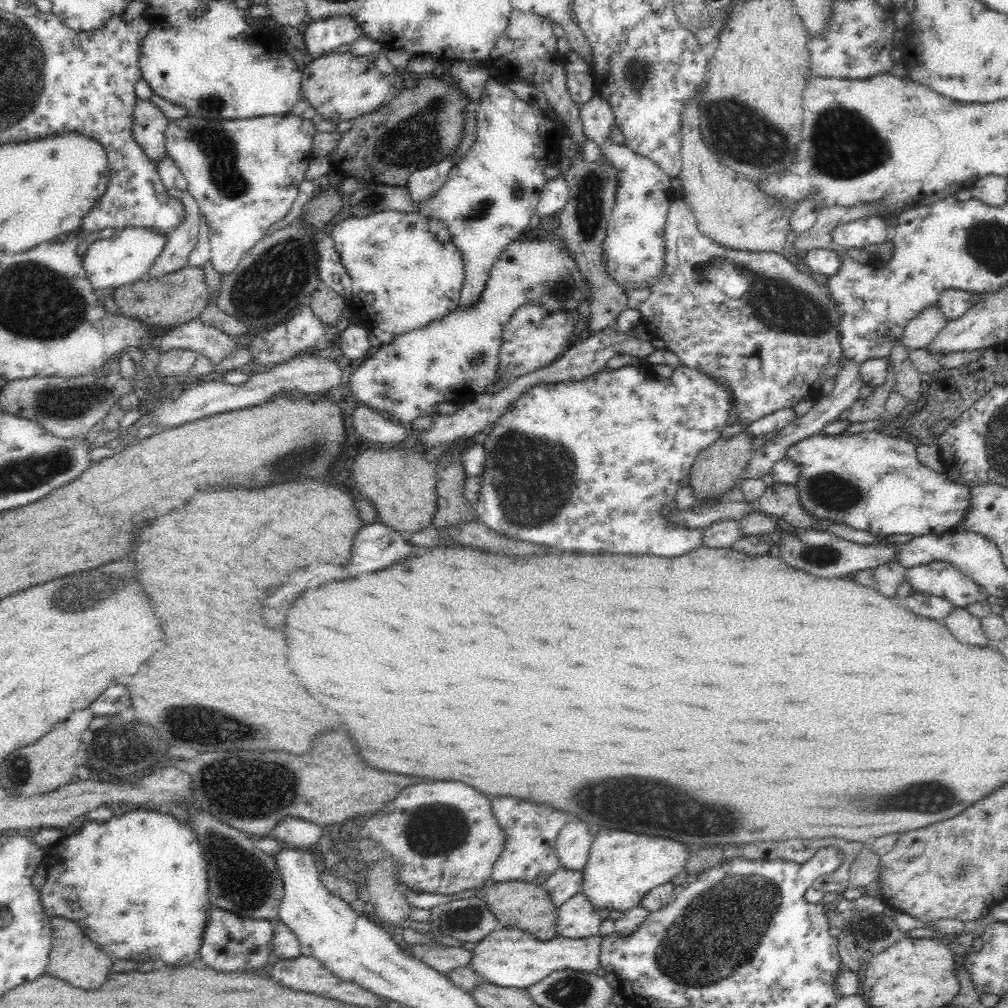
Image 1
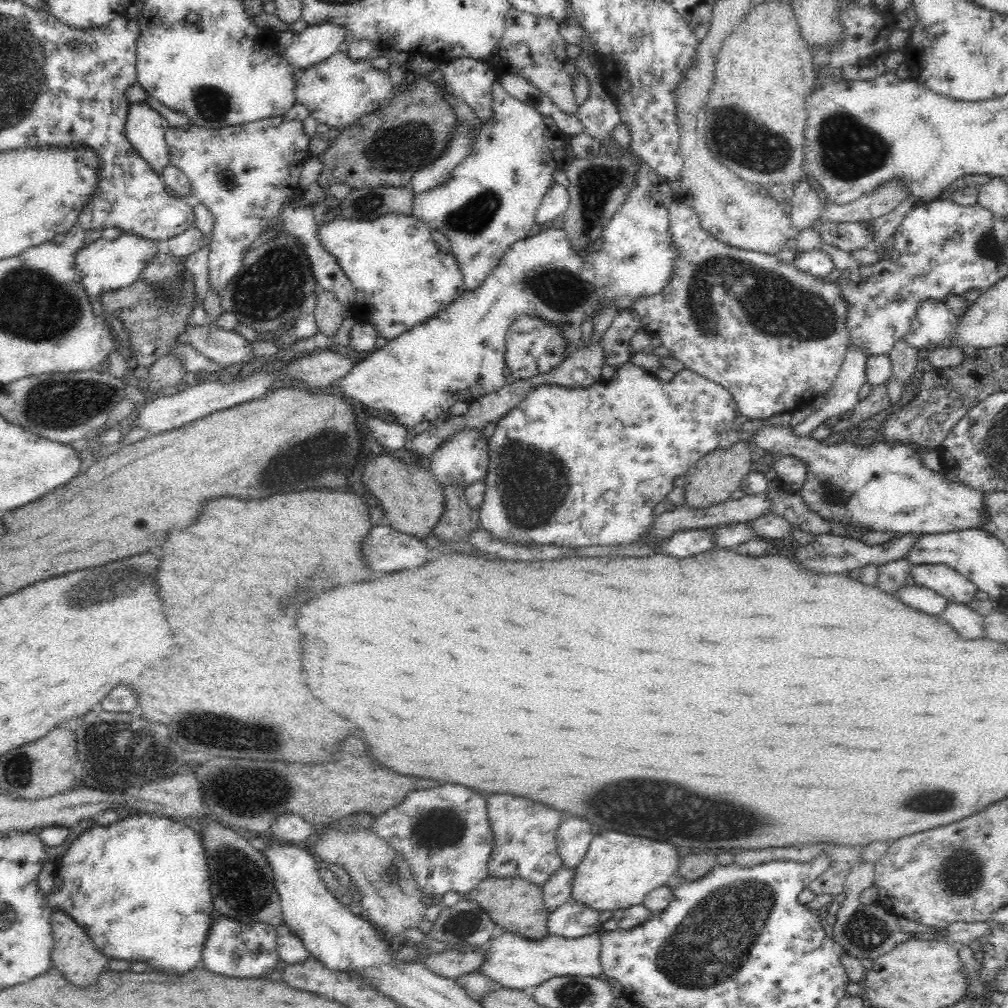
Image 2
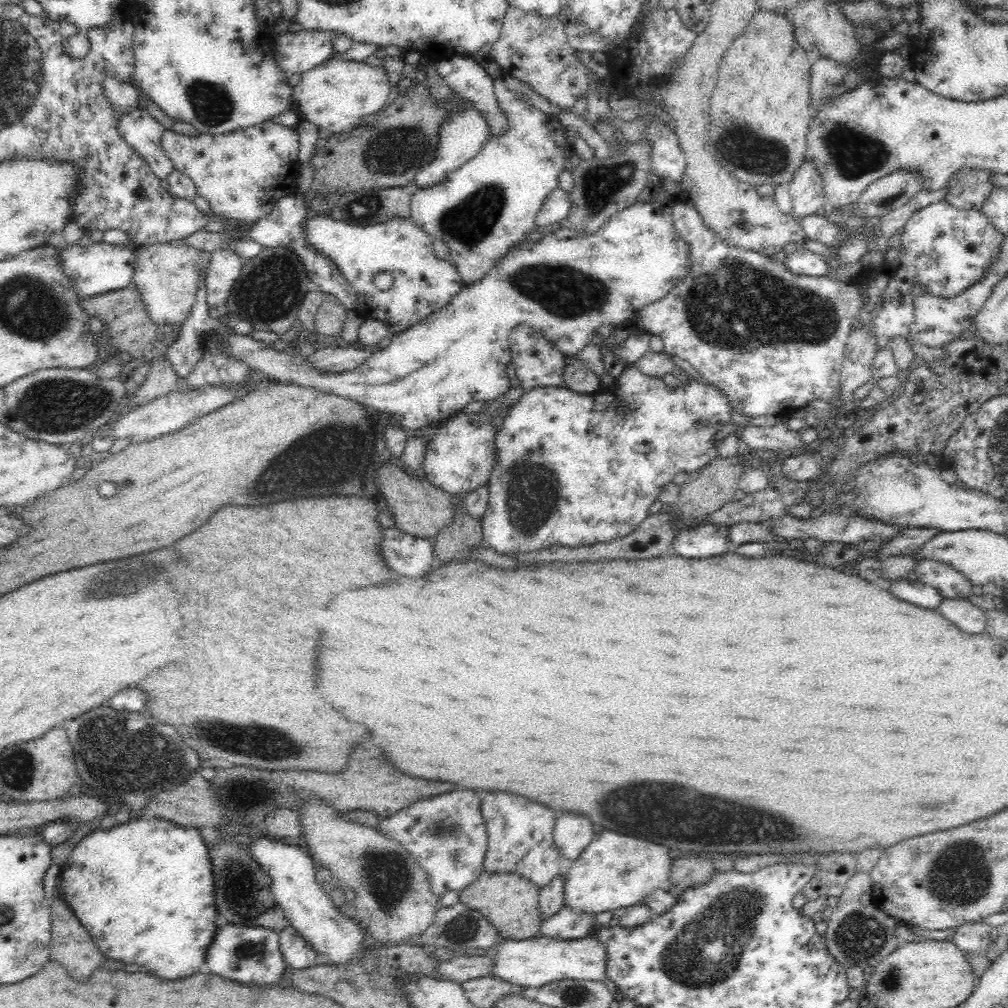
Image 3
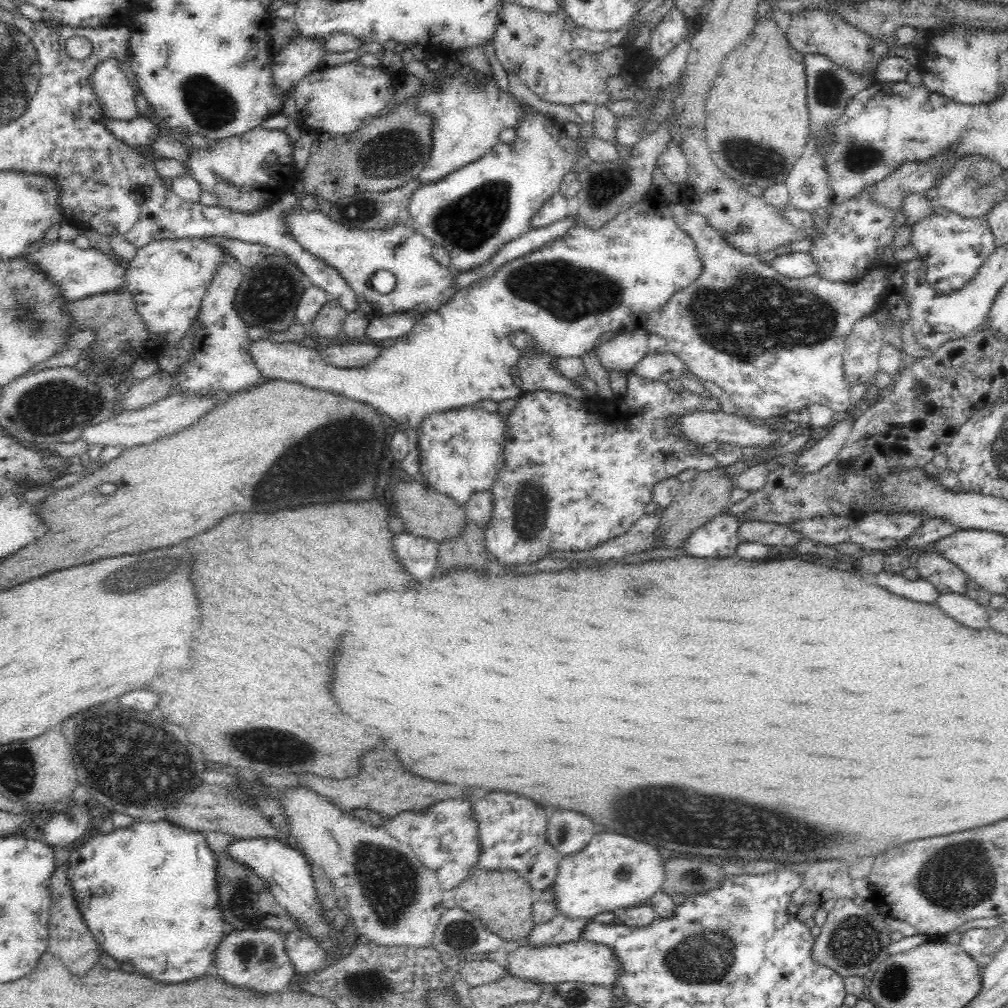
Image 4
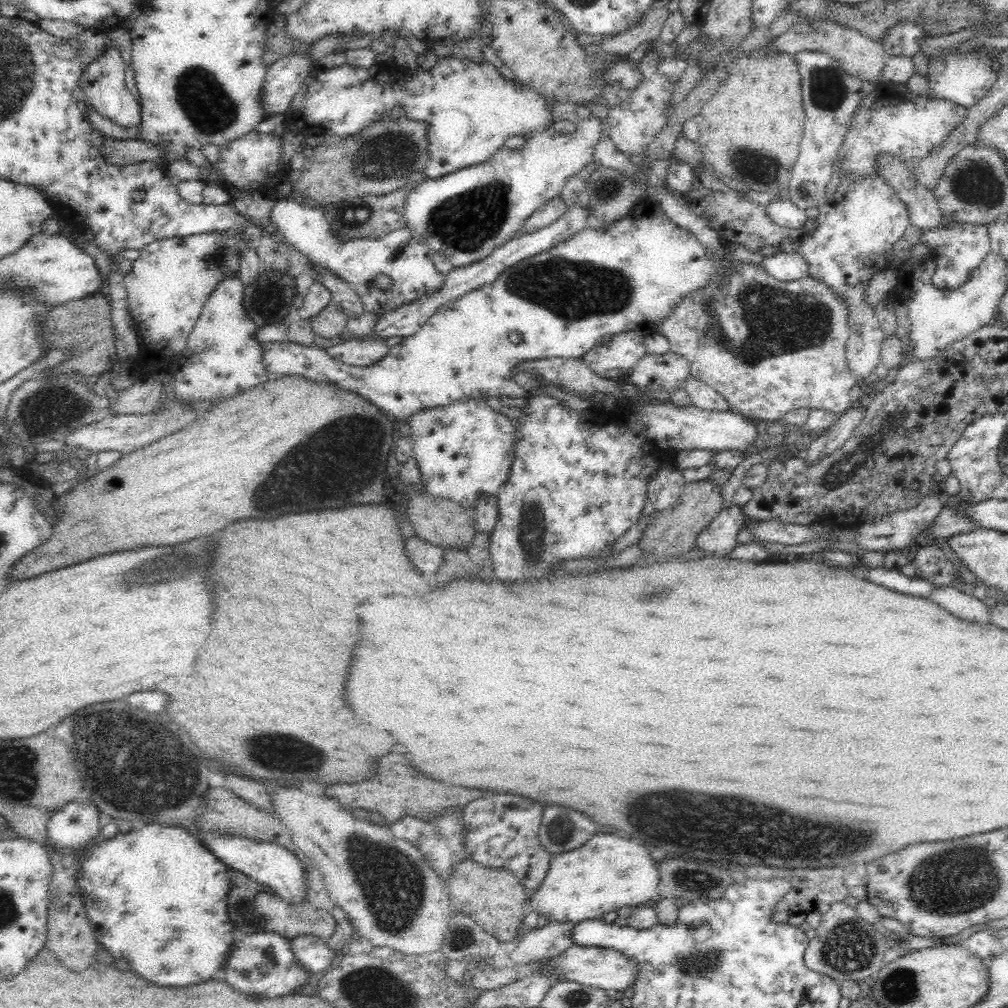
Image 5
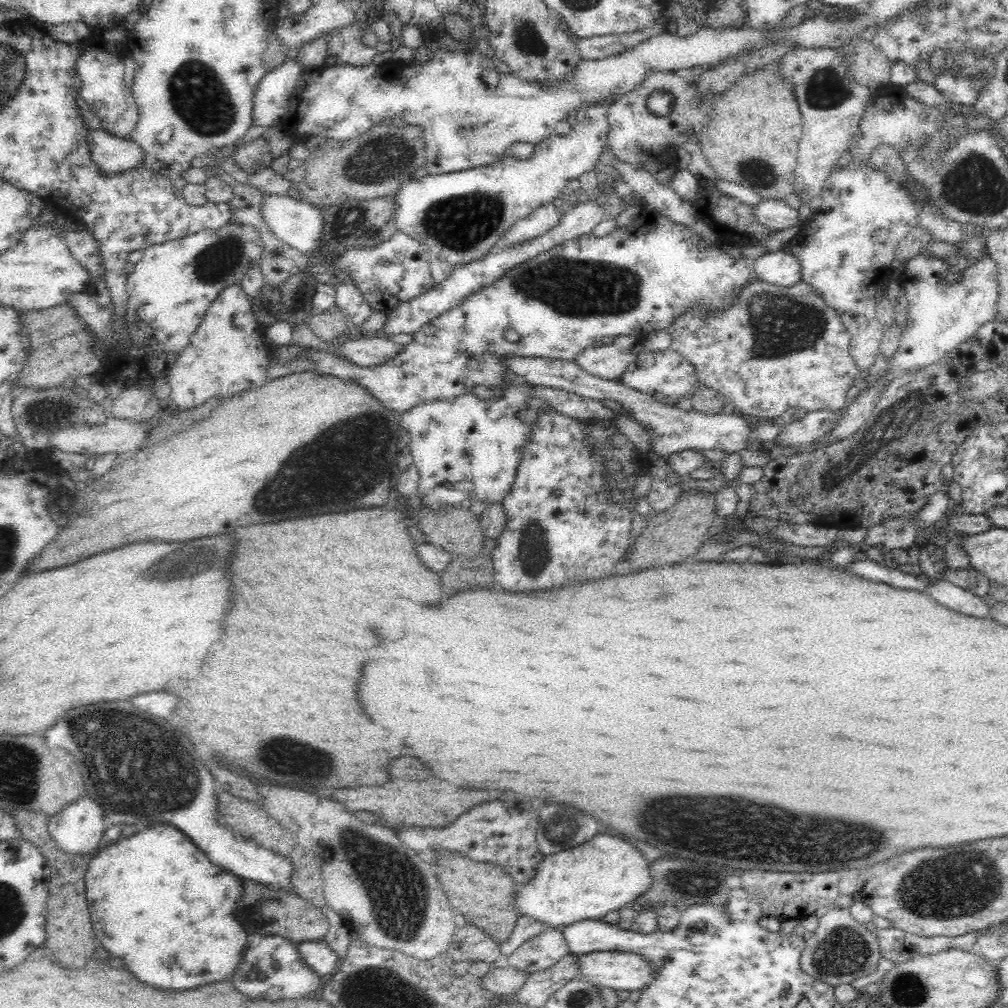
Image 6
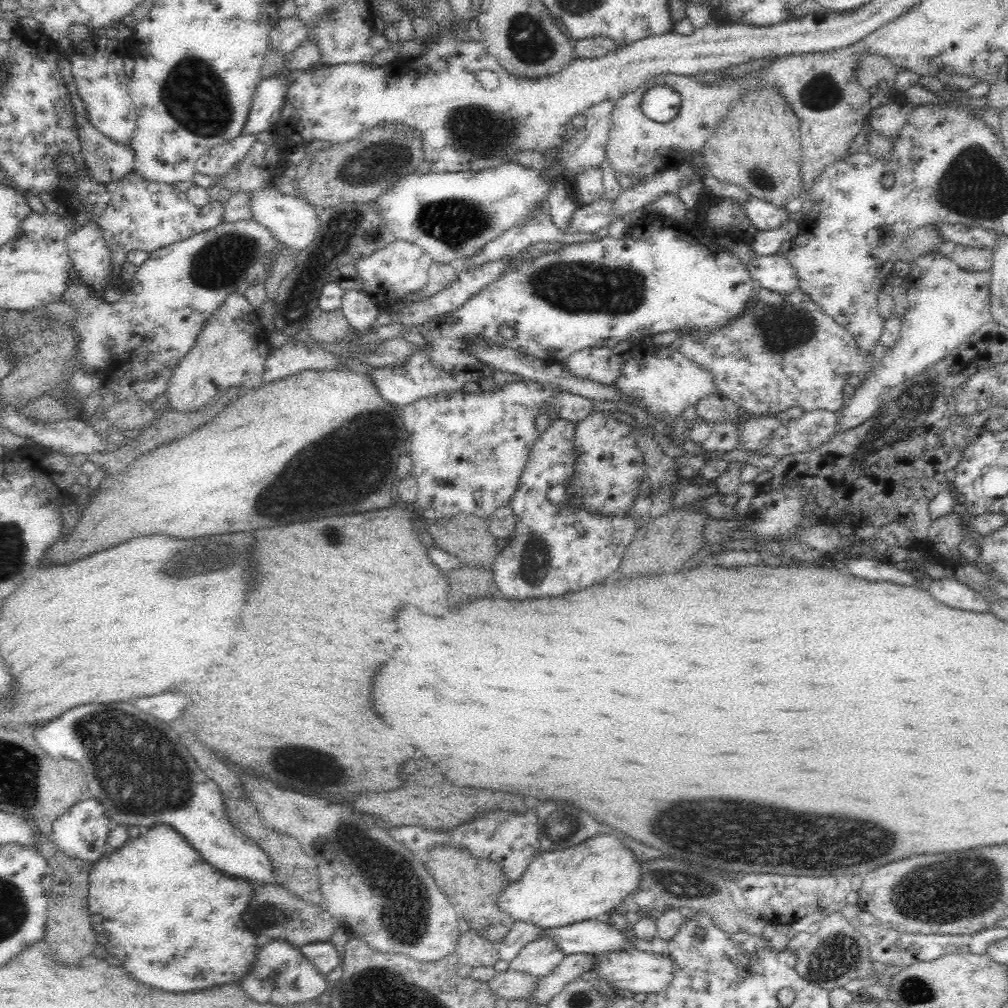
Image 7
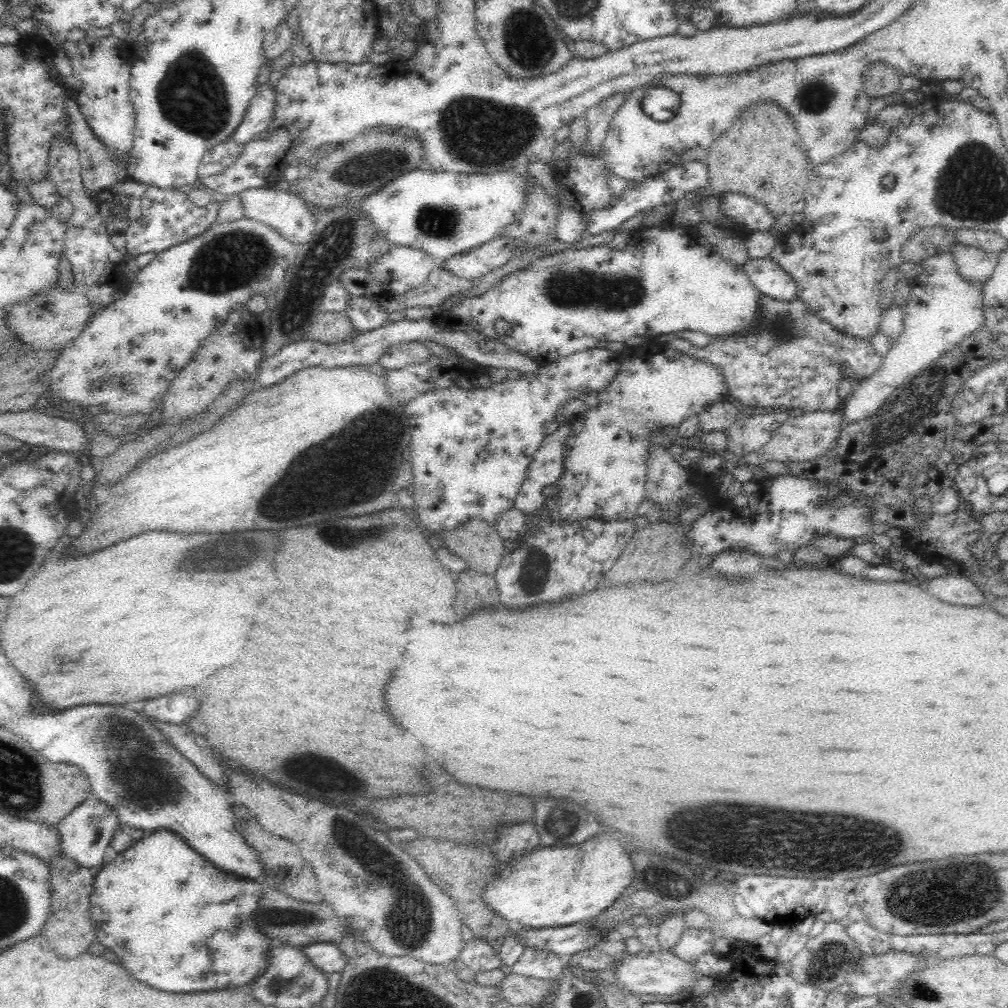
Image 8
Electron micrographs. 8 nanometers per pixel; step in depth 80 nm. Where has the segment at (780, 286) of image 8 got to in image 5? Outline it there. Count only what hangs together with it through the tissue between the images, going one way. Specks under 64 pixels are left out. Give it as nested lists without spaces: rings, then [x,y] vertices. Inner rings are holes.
[[[786,246],[779,253],[766,253],[766,258],[759,263],[766,275],[784,282],[800,280],[808,272],[806,261],[792,248]]]

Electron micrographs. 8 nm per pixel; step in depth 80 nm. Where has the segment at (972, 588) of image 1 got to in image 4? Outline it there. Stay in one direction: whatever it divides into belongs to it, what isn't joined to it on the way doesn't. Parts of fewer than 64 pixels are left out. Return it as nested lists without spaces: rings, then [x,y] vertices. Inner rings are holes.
[[[926,551],[917,558],[920,579],[929,580],[938,593],[967,592],[967,574],[938,551]]]

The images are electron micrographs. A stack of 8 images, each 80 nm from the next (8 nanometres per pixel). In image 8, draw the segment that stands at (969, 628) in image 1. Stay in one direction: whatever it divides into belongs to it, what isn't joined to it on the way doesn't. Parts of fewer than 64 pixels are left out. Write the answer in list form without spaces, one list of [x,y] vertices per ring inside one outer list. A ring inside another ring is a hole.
[[[947,574],[930,579],[928,590],[942,602],[956,606],[980,606],[984,604],[982,586],[964,576]]]

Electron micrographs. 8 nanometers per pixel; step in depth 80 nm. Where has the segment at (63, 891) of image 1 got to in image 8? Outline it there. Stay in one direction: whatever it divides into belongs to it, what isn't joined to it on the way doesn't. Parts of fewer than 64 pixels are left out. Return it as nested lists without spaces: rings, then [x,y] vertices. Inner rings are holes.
[[[159,830],[148,834],[148,838],[132,844],[110,864],[103,864],[102,870],[95,870],[98,876],[90,896],[90,910],[98,940],[116,952],[122,966],[138,980],[162,992],[224,990],[252,984],[268,968],[272,948],[270,938],[268,944],[264,944],[266,935],[260,938],[260,932],[256,938],[246,938],[246,922],[250,922],[252,914],[259,909],[258,900],[265,891],[263,885],[257,880],[244,880],[245,877],[218,870],[172,832]]]

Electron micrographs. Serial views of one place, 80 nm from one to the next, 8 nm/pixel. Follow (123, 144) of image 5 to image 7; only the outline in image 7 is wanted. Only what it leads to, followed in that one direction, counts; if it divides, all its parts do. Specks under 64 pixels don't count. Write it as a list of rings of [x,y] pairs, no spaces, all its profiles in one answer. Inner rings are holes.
[[[76,112],[74,123],[85,174],[93,182],[116,183],[131,174],[134,160],[131,146],[121,146],[105,138],[86,117]]]

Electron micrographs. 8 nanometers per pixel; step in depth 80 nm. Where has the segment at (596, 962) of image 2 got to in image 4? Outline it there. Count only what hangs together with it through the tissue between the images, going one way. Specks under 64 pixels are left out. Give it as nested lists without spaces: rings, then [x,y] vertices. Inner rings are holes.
[[[582,938],[573,943],[546,945],[536,949],[530,945],[520,946],[508,956],[508,972],[512,977],[525,978],[538,984],[584,983],[592,986],[613,988],[619,984],[623,971],[621,962],[602,944],[588,942]]]

